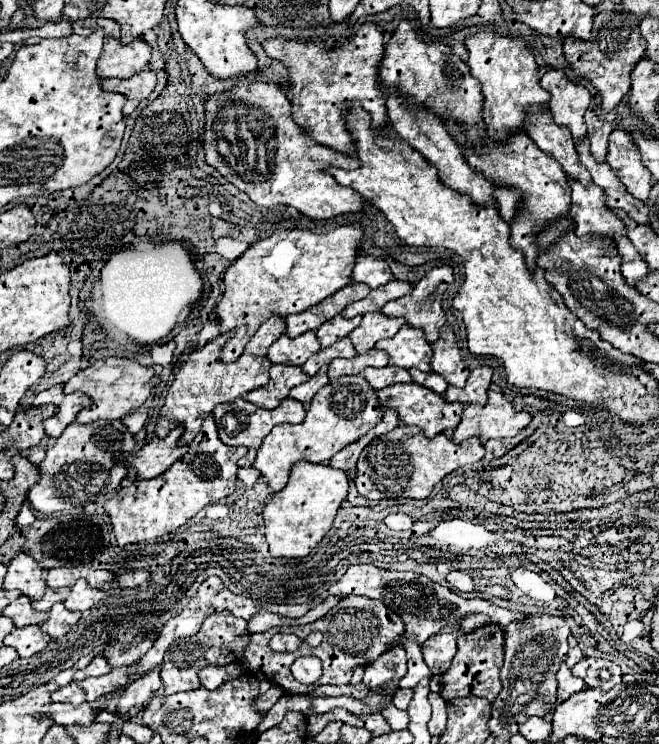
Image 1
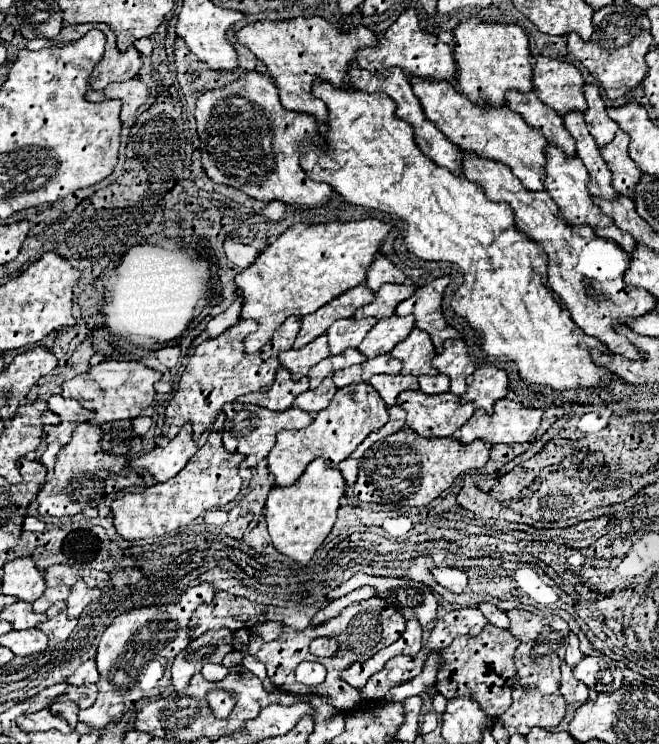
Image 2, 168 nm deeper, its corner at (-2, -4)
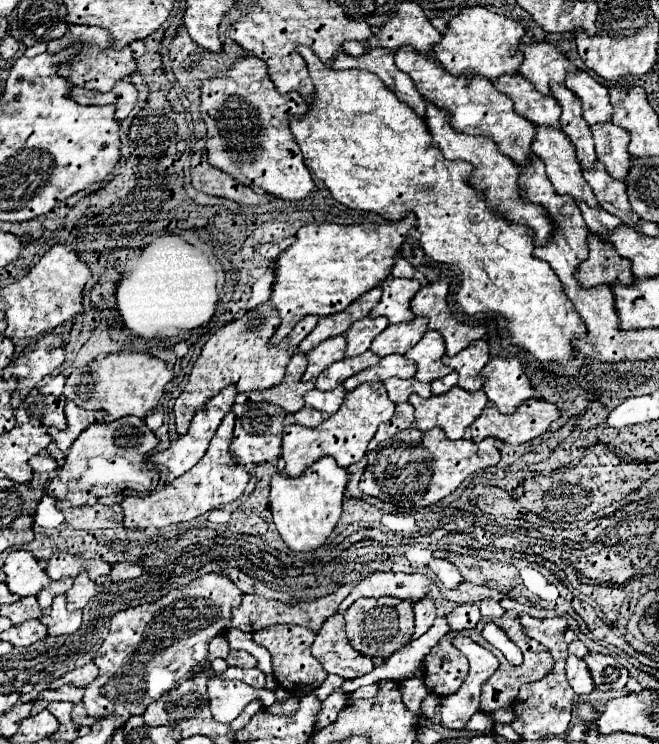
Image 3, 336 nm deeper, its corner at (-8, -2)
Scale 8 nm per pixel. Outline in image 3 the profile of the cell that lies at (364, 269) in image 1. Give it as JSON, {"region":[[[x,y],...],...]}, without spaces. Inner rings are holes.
{"region":[[[396,256],[396,260],[394,260],[394,266],[390,268],[390,276],[394,276],[394,278],[420,278],[418,272],[412,268],[412,264],[408,264],[400,256]]]}

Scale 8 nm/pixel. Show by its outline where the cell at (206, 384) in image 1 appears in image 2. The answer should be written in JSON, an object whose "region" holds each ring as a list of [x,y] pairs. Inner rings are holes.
{"region":[[[224,332],[216,338],[204,340],[196,348],[194,356],[190,358],[190,364],[186,366],[180,378],[180,386],[166,408],[166,418],[164,418],[164,428],[162,428],[162,434],[166,438],[172,440],[184,422],[190,422],[194,428],[194,438],[200,438],[200,434],[222,412],[222,406],[226,402],[234,402],[242,394],[256,392],[260,388],[268,388],[274,384],[274,374],[278,368],[276,364],[278,360],[274,360],[276,356],[264,358],[262,352],[246,354],[242,340],[244,340],[242,336],[232,336],[232,334],[226,336]]]}

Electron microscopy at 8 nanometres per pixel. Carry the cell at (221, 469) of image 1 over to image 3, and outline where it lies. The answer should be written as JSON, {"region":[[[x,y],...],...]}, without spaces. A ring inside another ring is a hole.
{"region":[[[228,412],[224,416],[220,428],[216,430],[206,454],[194,468],[190,468],[186,474],[182,474],[174,482],[166,484],[158,492],[152,492],[148,496],[126,496],[122,500],[124,528],[128,528],[128,530],[144,530],[148,526],[166,528],[172,524],[194,520],[196,516],[200,516],[208,510],[214,510],[222,504],[228,504],[228,502],[234,502],[236,498],[240,498],[242,492],[246,490],[250,476],[244,470],[244,466],[240,466],[232,460],[232,456],[228,452],[228,446],[232,440],[232,428],[234,428],[234,412]]]}

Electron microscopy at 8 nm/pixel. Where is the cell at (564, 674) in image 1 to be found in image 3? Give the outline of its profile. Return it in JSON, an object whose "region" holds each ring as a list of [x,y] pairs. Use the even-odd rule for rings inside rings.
{"region":[[[572,654],[566,658],[566,678],[578,696],[590,694],[594,690],[594,682],[590,678],[590,672],[588,672],[584,660],[580,660]]]}

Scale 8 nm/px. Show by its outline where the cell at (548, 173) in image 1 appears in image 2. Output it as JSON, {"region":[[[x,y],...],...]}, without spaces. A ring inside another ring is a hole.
{"region":[[[410,76],[410,84],[418,100],[422,102],[424,114],[446,138],[460,146],[464,152],[474,152],[482,158],[498,160],[512,168],[514,176],[524,184],[528,190],[542,190],[546,154],[544,148],[548,140],[528,126],[518,114],[514,114],[506,104],[498,108],[486,110],[486,102],[470,102],[462,92],[458,92],[450,82],[430,80],[430,78],[414,78]]]}

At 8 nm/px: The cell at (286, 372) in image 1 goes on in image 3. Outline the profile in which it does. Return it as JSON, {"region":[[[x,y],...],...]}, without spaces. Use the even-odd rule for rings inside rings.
{"region":[[[294,354],[288,368],[284,382],[276,388],[260,390],[260,392],[244,392],[236,396],[236,404],[246,402],[270,402],[276,406],[282,406],[286,412],[296,412],[304,406],[304,394],[314,388],[314,382],[302,382],[302,374],[306,370],[306,356]]]}

